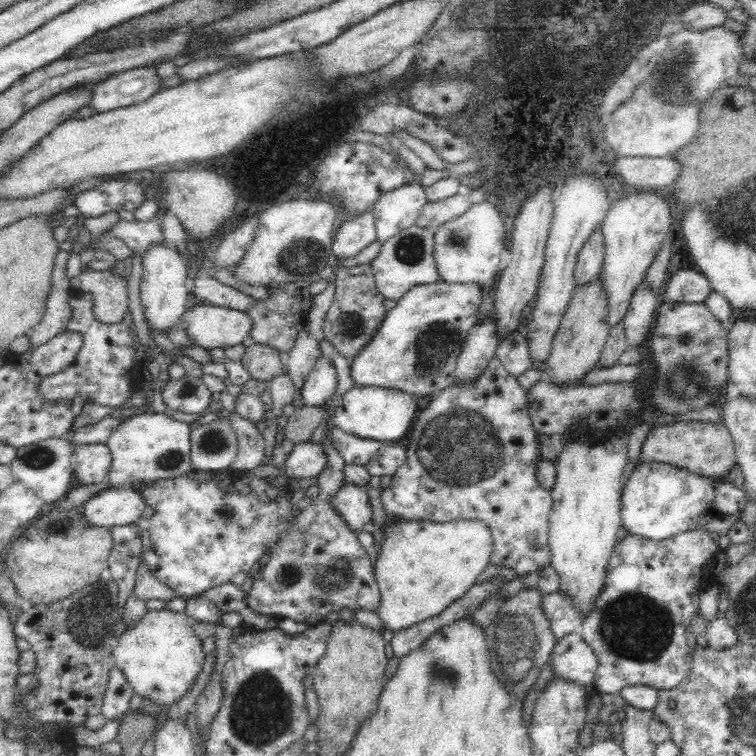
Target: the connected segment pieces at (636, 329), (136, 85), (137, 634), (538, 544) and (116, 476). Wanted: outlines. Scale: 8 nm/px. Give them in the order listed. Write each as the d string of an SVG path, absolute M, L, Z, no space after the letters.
M642 280L632 294L626 314L624 315L624 328L629 346L642 343L650 332L650 324L655 319L654 310L661 301L661 295Z
M154 66L132 68L97 82L87 106L96 115L140 104L158 91L160 82Z
M168 608L148 610L146 614L140 616L140 620L136 624L129 627L123 626L121 632L122 634L118 636L116 646L113 648L112 660L114 660L115 666L124 673L132 688L142 698L152 698L164 711L173 710L176 702L194 682L204 662L202 641L195 635L190 619L185 612L172 612Z
M496 357L490 359L483 371L474 381L454 381L446 388L432 395L428 406L424 408L416 420L412 423L412 430L408 436L408 446L405 447L405 461L402 467L393 474L392 486L387 490L380 491L381 500L388 515L388 519L420 519L431 520L437 523L452 520L475 520L490 528L492 535L492 552L489 556L490 564L514 568L519 575L528 574L531 570L544 568L551 564L551 551L549 548L549 522L548 518L552 511L552 496L536 481L535 462L539 456L537 432L534 430L532 421L526 410L527 397L525 390L520 387L516 377L508 372L508 369Z
M150 411L124 418L105 445L111 454L108 478L105 480L108 487L124 487L136 482L176 478L193 470L190 458L190 426L164 412Z

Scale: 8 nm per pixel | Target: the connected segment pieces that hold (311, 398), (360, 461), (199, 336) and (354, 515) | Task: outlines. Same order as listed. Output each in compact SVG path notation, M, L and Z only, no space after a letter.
M320 358L302 383L299 404L303 404L304 408L320 408L334 394L336 378L332 361Z
M334 425L330 432L332 445L340 451L344 462L358 466L365 466L372 461L378 450L385 446L385 441L364 439L342 432Z
M198 300L191 302L182 312L180 324L185 323L183 329L193 344L209 350L248 342L252 323L244 311Z
M355 483L342 484L330 498L330 507L352 530L361 530L360 527L372 519L368 492Z

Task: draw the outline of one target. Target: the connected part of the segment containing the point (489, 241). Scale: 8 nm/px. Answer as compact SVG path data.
M492 199L474 203L464 214L430 229L433 233L433 259L439 282L472 284L482 288L488 288L493 283L500 252L505 246L506 229Z

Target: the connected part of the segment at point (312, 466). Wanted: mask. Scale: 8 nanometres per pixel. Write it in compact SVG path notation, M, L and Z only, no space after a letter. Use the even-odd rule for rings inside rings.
M297 442L285 460L285 469L291 478L312 478L320 476L324 463L325 454L321 443Z

